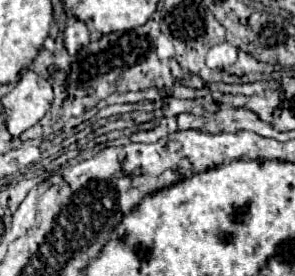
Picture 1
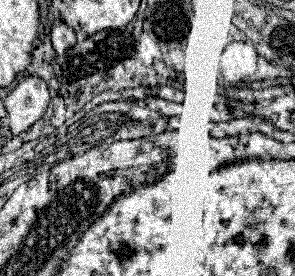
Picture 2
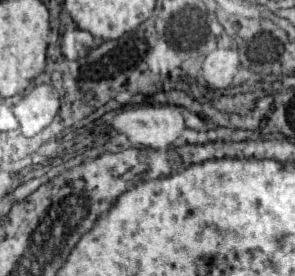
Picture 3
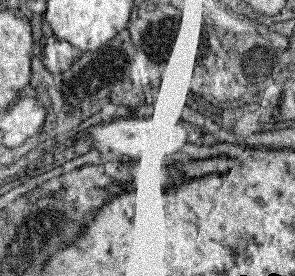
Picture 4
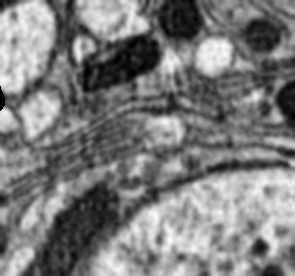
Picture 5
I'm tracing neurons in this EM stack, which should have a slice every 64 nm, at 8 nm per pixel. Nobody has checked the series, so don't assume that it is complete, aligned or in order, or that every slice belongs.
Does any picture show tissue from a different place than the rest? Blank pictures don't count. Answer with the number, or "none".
none

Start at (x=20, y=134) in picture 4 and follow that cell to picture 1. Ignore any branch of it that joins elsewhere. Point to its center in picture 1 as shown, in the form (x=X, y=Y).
(x=25, y=105)

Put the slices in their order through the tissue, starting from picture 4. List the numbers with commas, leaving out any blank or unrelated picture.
4, 3, 5, 2, 1

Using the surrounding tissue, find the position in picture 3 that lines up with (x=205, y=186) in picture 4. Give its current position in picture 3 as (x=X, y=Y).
(x=200, y=172)

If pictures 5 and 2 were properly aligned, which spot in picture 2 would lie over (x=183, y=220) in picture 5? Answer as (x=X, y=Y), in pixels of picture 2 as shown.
(x=159, y=212)

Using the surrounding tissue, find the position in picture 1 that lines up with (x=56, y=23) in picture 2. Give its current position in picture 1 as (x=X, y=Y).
(x=69, y=24)

